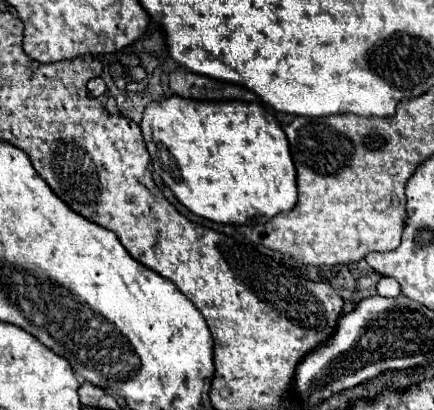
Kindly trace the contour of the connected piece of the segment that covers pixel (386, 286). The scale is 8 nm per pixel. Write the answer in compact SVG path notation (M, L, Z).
M384 276L384 278L378 280L376 290L378 290L378 294L382 294L382 296L398 296L398 294L400 294L400 284L398 284L394 278Z

